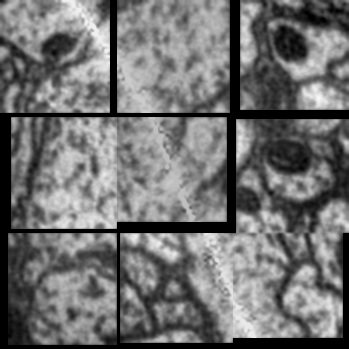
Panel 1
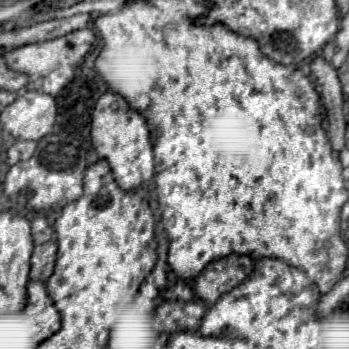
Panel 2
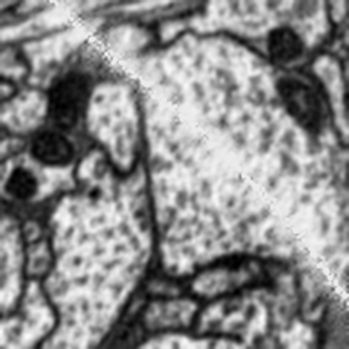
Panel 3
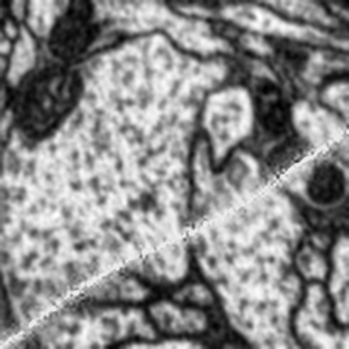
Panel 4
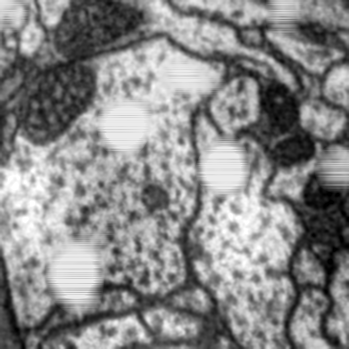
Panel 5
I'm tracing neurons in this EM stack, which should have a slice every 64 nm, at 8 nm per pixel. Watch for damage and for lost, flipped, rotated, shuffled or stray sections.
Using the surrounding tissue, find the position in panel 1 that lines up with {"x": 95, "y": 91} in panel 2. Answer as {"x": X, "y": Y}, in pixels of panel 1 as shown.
{"x": 257, "y": 79}

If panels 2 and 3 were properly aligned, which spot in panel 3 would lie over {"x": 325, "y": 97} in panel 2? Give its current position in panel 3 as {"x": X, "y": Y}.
{"x": 330, "y": 103}

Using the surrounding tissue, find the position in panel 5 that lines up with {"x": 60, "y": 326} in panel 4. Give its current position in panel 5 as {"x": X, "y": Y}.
{"x": 56, "y": 331}

